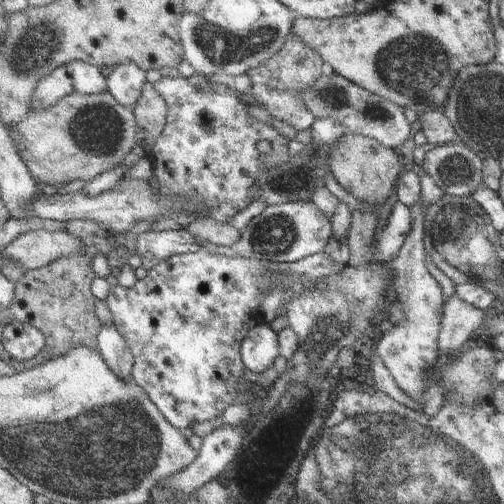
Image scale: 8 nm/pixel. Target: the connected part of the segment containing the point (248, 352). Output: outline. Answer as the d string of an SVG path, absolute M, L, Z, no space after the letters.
M261 322L249 332L248 338L242 343L241 352L247 371L263 374L279 358L278 332L269 323Z

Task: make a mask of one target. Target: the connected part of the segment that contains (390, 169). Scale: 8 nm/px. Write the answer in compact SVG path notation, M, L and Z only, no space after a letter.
M350 133L343 136L339 142L335 142L329 154L329 164L334 178L343 189L360 202L371 202L376 206L391 198L400 180L401 162L397 153L380 141L361 134Z

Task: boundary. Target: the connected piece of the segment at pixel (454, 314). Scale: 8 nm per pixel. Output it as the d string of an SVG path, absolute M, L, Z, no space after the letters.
M454 293L444 304L442 331L438 338L438 348L445 356L455 356L474 342L475 333L485 322L487 312L477 306L467 304Z

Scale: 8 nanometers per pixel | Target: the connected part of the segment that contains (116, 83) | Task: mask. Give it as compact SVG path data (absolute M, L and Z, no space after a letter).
M132 62L116 65L107 77L108 90L122 105L135 108L147 84L145 71Z

